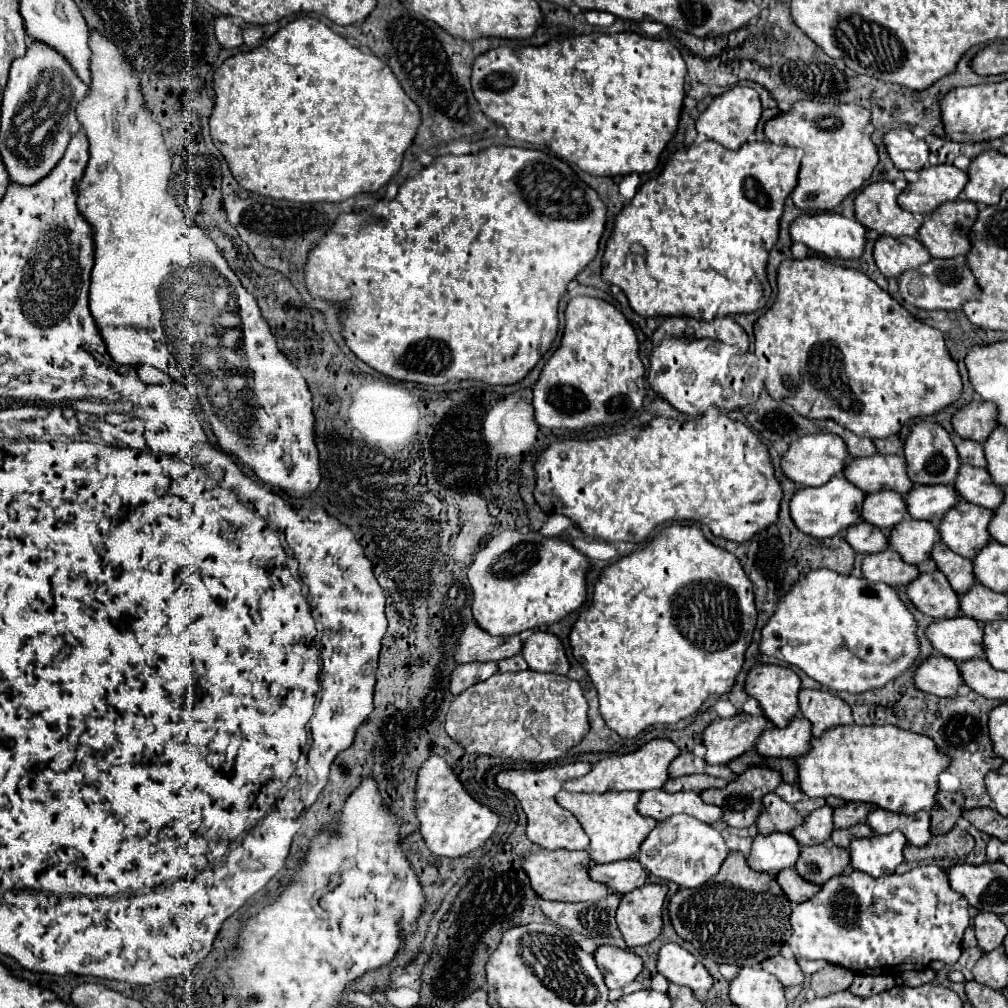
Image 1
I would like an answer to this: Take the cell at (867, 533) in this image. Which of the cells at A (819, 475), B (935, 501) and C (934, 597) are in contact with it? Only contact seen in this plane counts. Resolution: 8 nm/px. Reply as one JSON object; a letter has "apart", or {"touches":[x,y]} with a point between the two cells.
{"A":"apart","B":"apart","C":"apart"}

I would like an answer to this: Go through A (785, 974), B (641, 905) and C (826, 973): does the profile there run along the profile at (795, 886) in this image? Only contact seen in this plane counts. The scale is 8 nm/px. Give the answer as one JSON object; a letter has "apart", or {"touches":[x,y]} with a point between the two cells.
{"A":"apart","B":"apart","C":"apart"}

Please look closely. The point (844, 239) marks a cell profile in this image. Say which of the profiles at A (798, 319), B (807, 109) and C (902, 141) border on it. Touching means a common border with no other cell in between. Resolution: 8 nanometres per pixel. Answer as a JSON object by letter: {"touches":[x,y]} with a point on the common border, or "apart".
{"A":{"touches":[820,255]},"B":{"touches":[821,212]},"C":"apart"}

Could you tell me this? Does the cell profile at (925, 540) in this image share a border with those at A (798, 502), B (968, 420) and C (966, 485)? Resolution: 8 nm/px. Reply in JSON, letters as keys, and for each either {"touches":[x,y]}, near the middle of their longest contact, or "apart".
{"A":"apart","B":"apart","C":"apart"}

